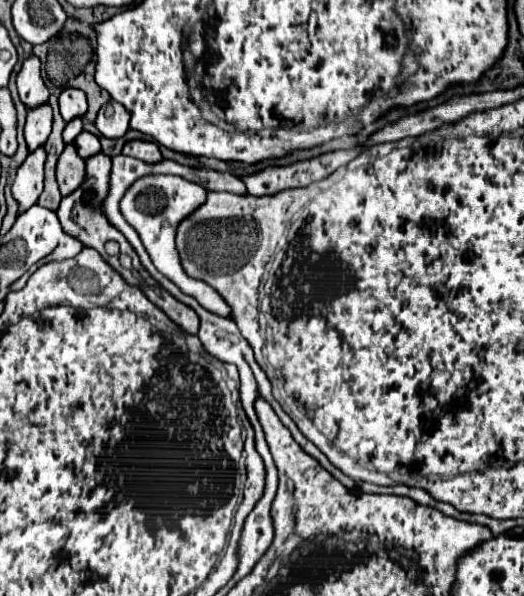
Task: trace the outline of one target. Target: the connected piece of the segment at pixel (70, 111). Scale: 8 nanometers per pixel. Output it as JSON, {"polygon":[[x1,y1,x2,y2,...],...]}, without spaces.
{"polygon":[[73,87,63,89,59,95,59,107,61,107,61,115,65,121,71,121,73,117,83,117,87,111,85,93]]}

